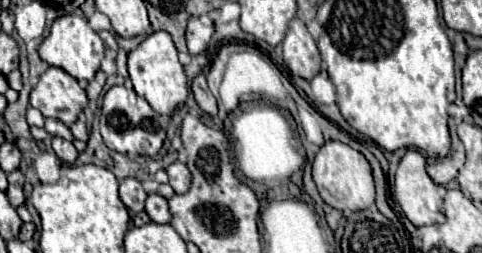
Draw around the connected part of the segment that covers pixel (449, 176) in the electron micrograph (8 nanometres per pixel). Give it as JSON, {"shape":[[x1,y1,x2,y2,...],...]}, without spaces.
{"shape":[[454,151,441,160,427,164,426,171,435,184,446,185,457,177,465,162,465,153]]}

